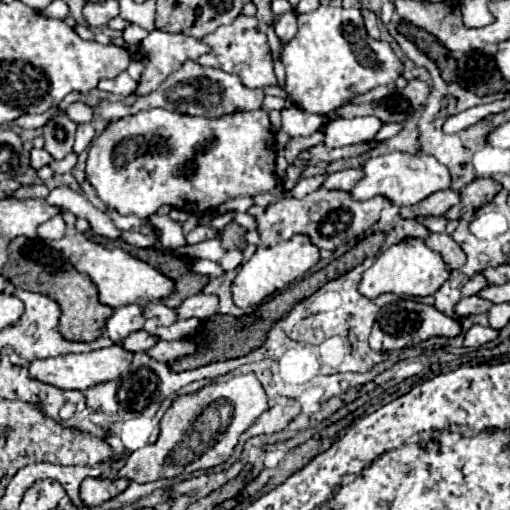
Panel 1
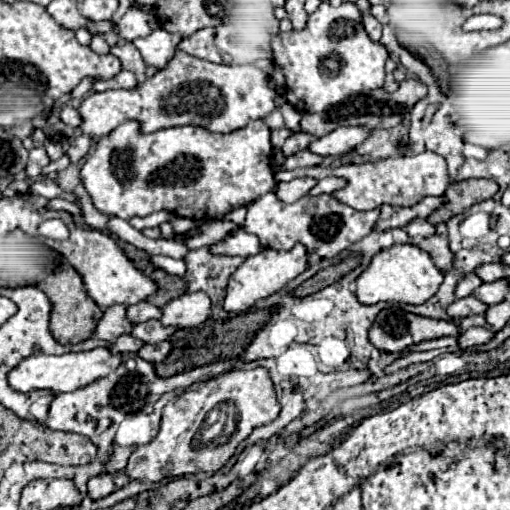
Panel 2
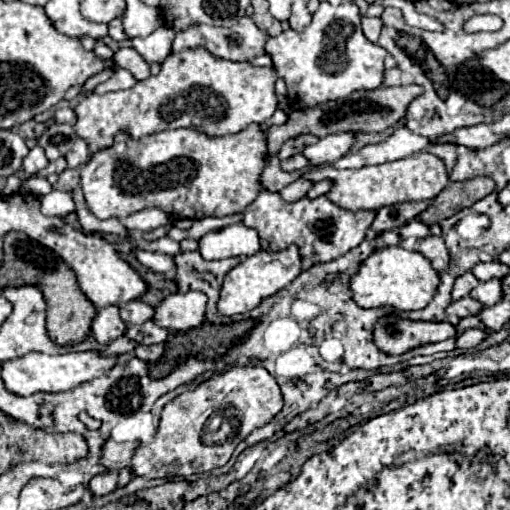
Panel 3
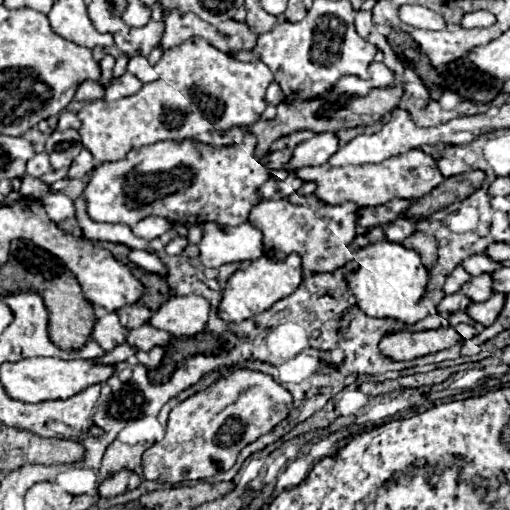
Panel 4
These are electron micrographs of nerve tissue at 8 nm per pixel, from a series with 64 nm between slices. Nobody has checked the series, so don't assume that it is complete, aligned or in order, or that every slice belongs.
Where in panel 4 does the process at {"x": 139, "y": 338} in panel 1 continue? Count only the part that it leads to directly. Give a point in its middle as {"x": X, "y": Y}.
{"x": 125, "y": 351}

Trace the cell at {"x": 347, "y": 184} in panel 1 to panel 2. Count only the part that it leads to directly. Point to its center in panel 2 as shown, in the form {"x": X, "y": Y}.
{"x": 329, "y": 185}

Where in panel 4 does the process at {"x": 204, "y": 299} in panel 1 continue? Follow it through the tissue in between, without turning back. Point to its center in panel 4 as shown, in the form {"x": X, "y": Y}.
{"x": 183, "y": 316}

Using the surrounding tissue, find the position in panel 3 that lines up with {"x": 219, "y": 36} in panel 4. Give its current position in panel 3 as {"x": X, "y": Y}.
{"x": 225, "y": 41}

